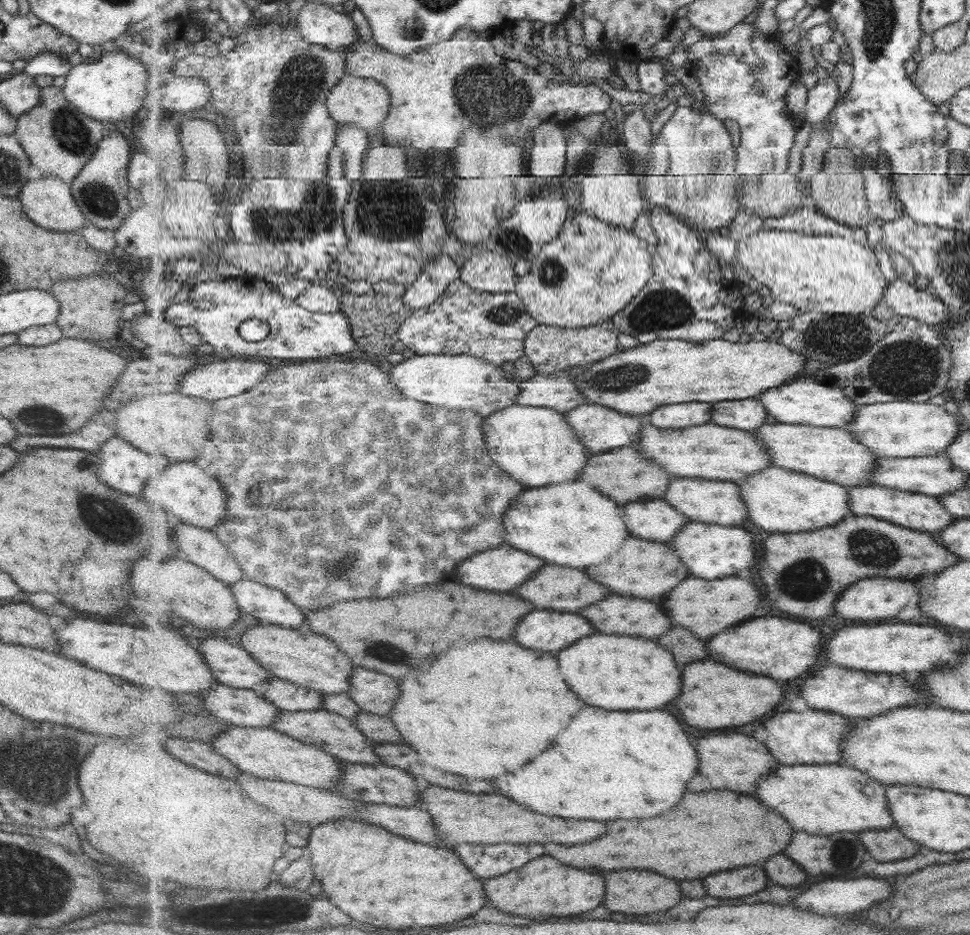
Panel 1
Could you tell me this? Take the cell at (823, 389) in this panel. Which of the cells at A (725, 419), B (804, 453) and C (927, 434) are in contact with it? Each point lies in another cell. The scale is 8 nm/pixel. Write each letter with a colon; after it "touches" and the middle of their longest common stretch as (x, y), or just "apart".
A: touches (763, 405)
B: touches (812, 425)
C: touches (854, 417)

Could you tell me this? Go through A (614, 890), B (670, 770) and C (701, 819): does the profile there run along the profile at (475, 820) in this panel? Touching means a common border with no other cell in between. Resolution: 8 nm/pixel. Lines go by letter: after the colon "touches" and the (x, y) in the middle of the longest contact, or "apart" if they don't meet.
A: apart
B: touches (545, 813)
C: touches (581, 843)

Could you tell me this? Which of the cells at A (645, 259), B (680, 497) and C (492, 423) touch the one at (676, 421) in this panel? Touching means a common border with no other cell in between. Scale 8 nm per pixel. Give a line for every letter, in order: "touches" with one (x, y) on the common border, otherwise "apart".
A: apart
B: apart
C: apart

